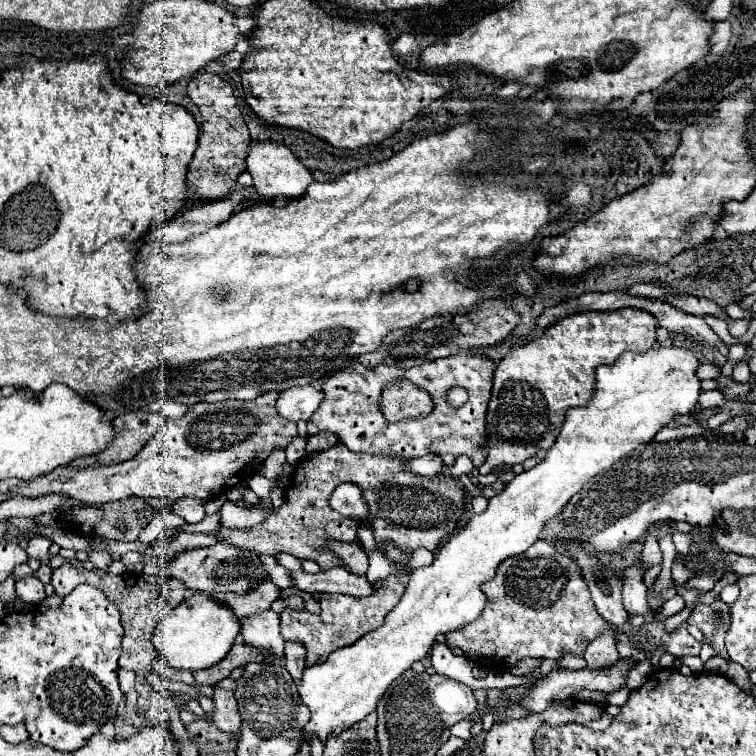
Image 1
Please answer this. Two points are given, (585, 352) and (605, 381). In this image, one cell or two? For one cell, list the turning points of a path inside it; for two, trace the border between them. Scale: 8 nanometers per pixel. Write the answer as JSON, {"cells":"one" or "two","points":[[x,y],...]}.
{"cells":"two","points":[[574,406],[586,405],[587,401],[590,400],[594,389],[596,368],[599,365],[613,364],[624,352],[630,351],[634,353]]}

